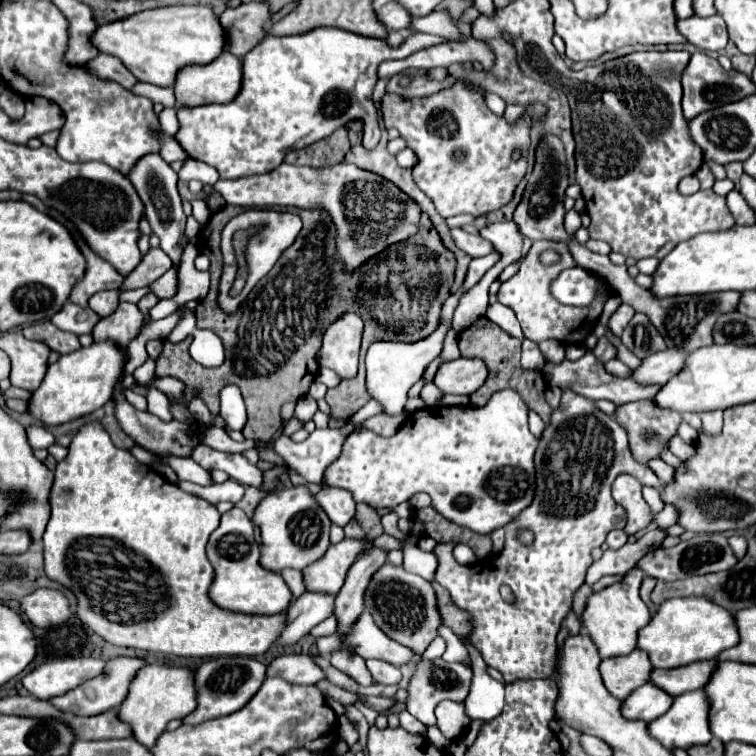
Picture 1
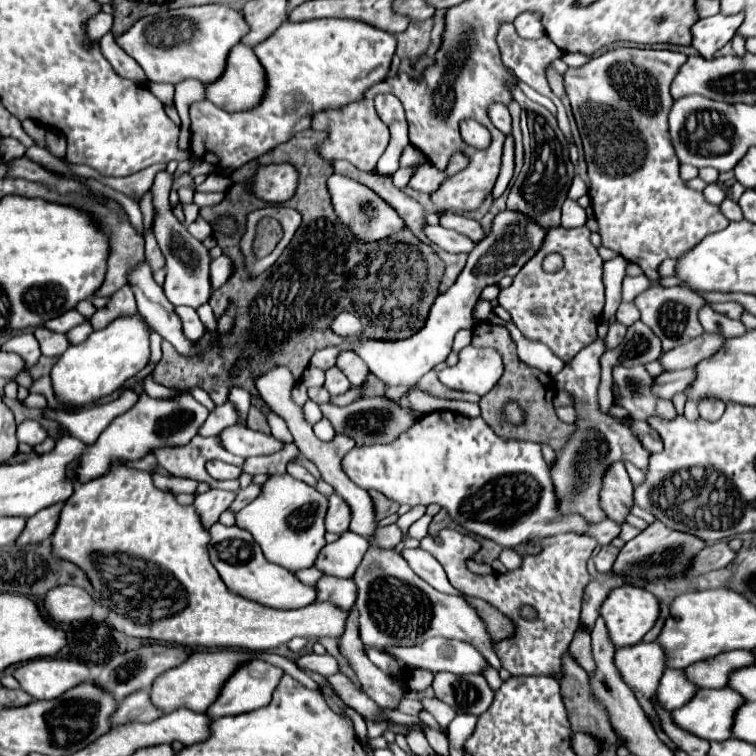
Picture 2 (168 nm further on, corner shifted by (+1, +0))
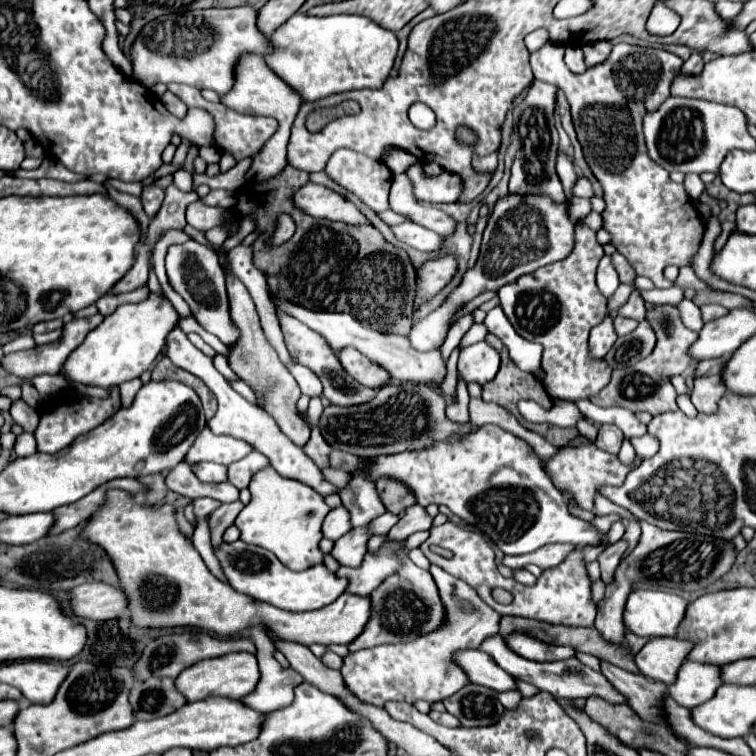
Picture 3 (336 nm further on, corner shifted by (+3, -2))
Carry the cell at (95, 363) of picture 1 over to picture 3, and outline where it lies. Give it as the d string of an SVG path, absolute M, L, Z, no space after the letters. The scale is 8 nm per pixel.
M149 294L149 298L139 304L123 304L91 330L83 344L69 354L61 374L71 382L101 388L119 386L125 380L139 378L163 350L165 338L177 326L177 320L179 314L171 302L157 294Z

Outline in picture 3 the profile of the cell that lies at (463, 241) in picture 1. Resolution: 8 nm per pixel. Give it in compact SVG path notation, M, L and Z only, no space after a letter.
M413 222L393 226L393 232L401 242L425 252L439 250L445 244L443 236L437 236L437 232L429 232L427 228L421 228L419 224L413 224Z

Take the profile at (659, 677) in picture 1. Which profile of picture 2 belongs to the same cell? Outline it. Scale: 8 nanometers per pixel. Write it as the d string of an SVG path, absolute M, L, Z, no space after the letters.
M735 650L719 654L719 658L695 662L693 666L685 668L685 674L701 688L725 688L731 672L753 664L755 664L755 654L751 650Z

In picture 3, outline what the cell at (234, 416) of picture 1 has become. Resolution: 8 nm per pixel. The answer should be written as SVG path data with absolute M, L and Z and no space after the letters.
M215 354L213 362L215 362L215 368L223 374L223 378L225 378L227 382L237 382L237 374L233 374L233 372L231 372L229 362L227 362L227 358L225 358L223 354Z

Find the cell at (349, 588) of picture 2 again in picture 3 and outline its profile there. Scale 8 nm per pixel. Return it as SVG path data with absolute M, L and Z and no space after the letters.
M387 542L385 548L377 556L367 554L359 568L339 568L335 574L349 580L349 588L345 592L357 592L357 596L367 596L373 588L377 588L385 576L393 574L399 568L397 558L393 556L395 542Z

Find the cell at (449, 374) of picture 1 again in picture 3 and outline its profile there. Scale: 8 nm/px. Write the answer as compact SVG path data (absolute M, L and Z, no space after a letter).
M487 342L467 346L459 354L459 376L465 380L465 384L477 382L483 386L495 378L497 370L499 354Z

